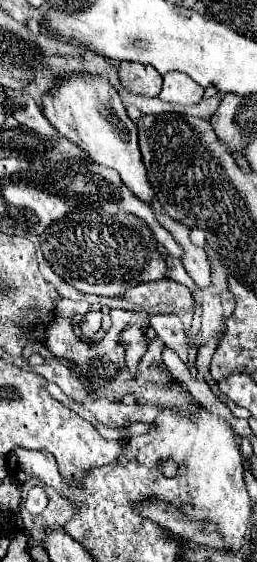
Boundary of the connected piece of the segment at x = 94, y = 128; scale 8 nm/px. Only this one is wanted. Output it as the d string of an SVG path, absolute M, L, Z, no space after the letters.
M71 75L67 83L61 83L49 91L47 99L43 101L43 113L53 127L83 149L91 161L115 169L125 187L143 203L153 207L157 197L139 151L137 125L127 117L117 91L109 83L103 83L103 79L91 79L91 75Z

